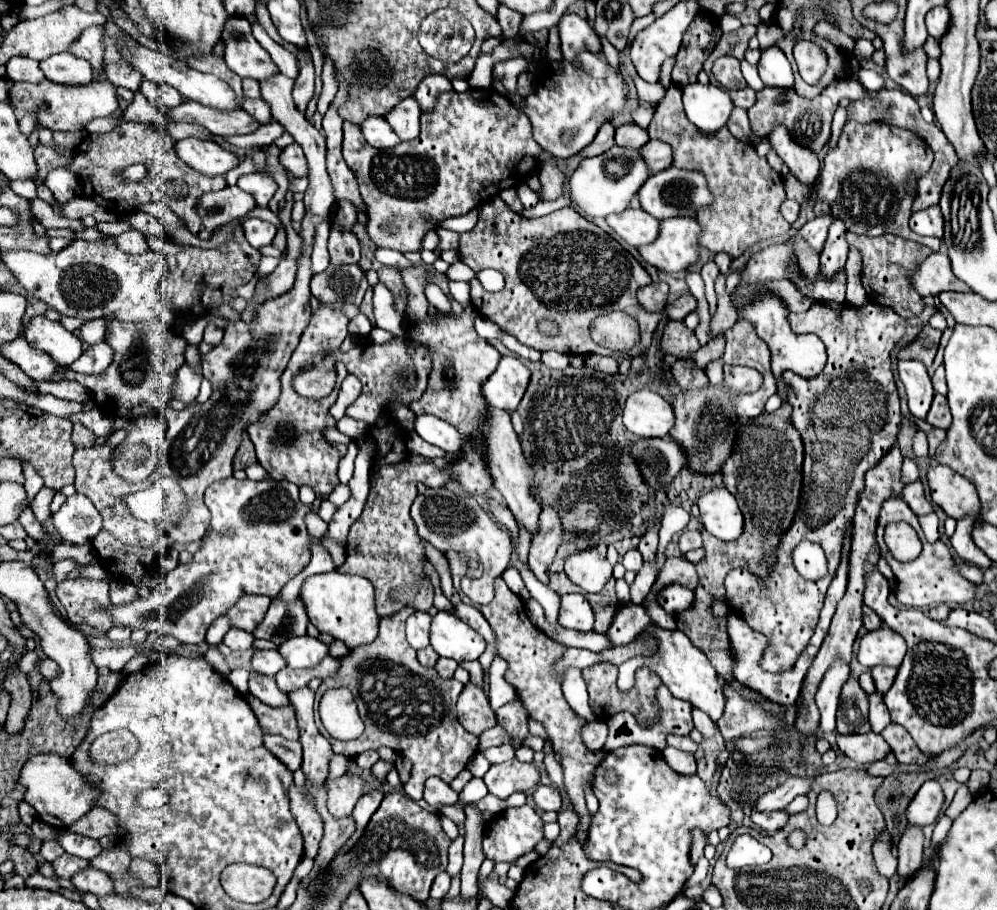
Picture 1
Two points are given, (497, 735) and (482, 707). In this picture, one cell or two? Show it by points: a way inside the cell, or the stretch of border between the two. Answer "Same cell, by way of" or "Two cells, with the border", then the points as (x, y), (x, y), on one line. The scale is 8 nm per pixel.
Two cells, with the border (479, 738), (486, 730), (490, 730), (490, 728), (494, 728), (494, 726), (498, 724)

